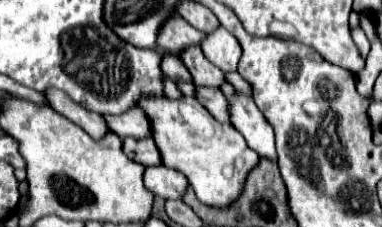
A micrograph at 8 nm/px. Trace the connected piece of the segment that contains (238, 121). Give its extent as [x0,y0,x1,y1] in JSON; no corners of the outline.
[228,91,276,161]

